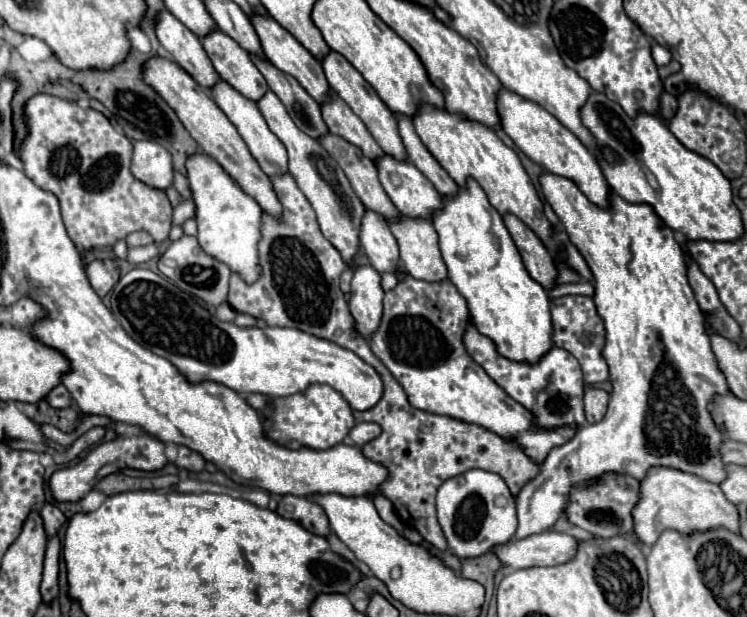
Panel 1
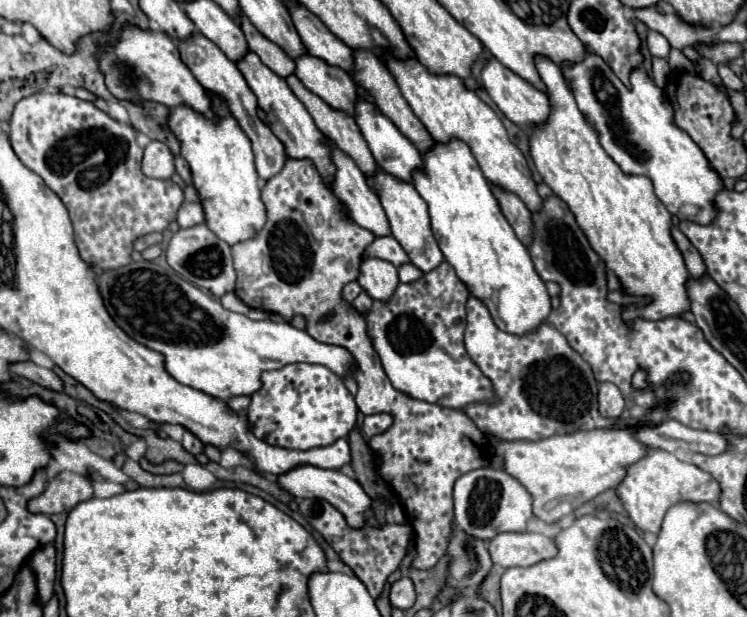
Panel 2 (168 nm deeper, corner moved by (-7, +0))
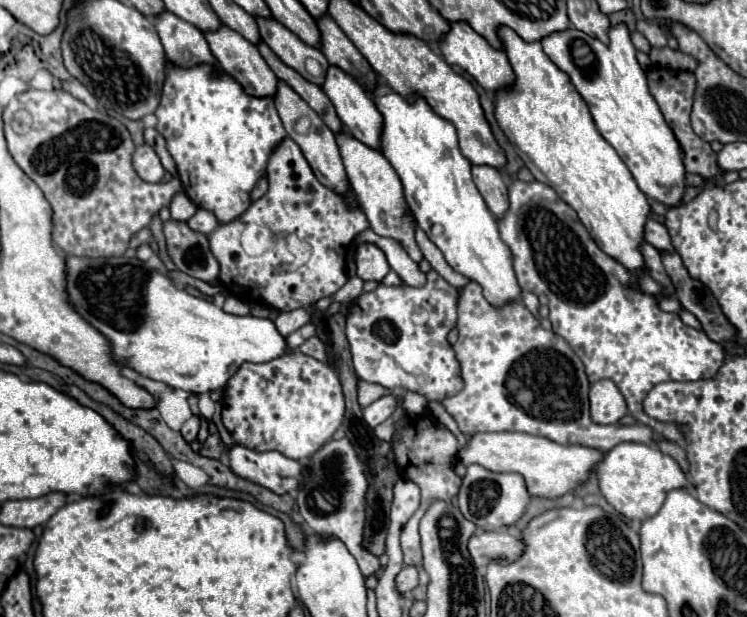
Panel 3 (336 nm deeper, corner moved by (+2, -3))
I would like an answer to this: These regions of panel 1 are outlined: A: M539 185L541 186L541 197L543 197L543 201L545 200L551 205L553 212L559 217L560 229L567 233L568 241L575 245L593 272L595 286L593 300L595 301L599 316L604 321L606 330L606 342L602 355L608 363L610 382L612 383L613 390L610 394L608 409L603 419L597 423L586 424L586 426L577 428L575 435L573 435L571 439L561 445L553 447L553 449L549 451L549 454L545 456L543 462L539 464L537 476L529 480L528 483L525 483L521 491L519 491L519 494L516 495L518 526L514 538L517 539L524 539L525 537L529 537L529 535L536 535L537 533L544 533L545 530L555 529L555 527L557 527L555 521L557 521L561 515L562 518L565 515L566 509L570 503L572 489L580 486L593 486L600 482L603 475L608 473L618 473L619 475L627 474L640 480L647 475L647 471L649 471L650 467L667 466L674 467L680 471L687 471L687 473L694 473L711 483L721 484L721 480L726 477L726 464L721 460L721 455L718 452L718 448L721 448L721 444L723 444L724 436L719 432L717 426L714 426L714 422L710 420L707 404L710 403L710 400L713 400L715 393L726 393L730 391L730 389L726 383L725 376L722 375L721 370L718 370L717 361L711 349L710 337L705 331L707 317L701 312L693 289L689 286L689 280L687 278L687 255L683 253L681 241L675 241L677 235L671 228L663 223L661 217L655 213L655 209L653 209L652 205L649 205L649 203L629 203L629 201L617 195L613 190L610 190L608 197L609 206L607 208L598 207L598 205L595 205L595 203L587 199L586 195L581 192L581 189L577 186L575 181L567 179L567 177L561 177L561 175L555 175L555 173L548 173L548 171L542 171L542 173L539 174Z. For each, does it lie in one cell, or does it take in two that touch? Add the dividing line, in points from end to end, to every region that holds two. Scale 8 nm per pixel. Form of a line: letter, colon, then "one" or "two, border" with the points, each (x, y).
A: one

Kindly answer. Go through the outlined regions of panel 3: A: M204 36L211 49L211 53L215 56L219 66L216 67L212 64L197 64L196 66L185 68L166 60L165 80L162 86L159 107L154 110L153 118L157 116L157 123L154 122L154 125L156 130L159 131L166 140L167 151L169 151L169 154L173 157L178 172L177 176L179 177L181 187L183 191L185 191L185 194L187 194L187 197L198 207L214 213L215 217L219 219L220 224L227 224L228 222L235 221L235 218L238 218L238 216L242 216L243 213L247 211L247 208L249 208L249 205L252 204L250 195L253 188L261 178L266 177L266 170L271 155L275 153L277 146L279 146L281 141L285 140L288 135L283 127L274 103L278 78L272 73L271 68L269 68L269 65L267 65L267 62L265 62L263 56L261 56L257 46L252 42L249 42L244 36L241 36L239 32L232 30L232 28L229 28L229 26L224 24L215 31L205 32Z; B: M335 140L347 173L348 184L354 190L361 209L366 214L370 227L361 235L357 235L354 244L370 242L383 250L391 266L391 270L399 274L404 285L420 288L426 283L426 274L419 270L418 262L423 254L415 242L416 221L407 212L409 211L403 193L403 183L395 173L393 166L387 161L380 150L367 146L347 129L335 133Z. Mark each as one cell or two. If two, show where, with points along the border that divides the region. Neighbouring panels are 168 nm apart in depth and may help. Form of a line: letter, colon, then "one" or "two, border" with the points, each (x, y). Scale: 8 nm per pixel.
A: two, border (219, 65), (251, 95), (270, 95), (273, 97)
B: two, border (370, 226), (378, 235), (396, 239), (417, 263)

